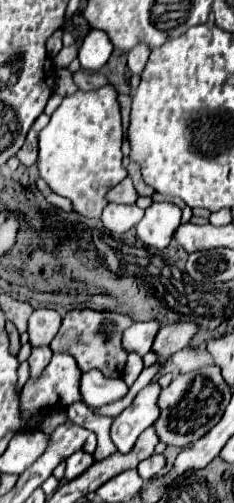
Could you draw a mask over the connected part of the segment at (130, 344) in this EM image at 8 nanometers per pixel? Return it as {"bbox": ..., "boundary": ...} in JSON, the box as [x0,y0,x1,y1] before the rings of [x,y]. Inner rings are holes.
{"bbox":[123,318,161,356],"boundary":[[[151,318],[145,322],[135,322],[123,334],[125,350],[129,350],[129,352],[135,350],[141,356],[145,356],[151,350],[151,344],[155,340],[155,332],[159,332],[159,328],[161,328],[161,322],[157,318]]]}

